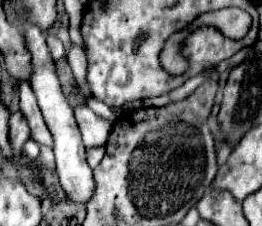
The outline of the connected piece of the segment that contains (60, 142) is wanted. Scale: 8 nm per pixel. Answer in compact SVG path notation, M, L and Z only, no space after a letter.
M27 22L21 24L21 30L23 30L23 36L27 40L29 52L33 54L31 88L35 92L35 96L37 96L39 108L43 112L43 118L45 118L45 122L47 122L51 134L53 134L53 140L55 140L53 152L55 152L55 160L57 160L59 182L61 182L61 186L63 186L69 200L73 200L77 204L87 204L91 200L93 192L95 192L95 180L93 180L93 170L85 162L85 146L83 146L75 116L73 116L73 108L69 106L69 102L67 102L67 98L65 98L65 94L61 90L57 70L55 70L55 64L51 60L49 48L45 44L45 36L41 34L41 30L37 26L29 26Z

